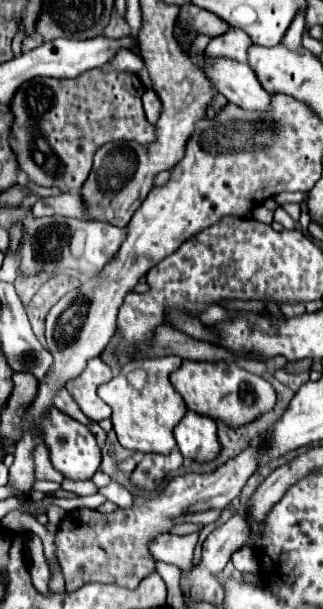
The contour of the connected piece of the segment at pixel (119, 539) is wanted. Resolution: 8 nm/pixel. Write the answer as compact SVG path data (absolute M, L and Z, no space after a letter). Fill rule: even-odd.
M259 441L249 445L237 457L229 459L225 465L213 473L197 475L187 473L169 481L167 489L155 497L137 497L133 509L119 509L111 515L103 515L95 509L75 509L63 519L57 531L57 559L65 575L65 593L73 593L85 583L117 583L127 589L135 589L143 577L155 571L153 557L147 553L147 541L173 527L173 517L181 513L197 513L207 509L223 509L231 499L235 499L245 487L247 479L255 473L259 459L263 457L263 447Z

